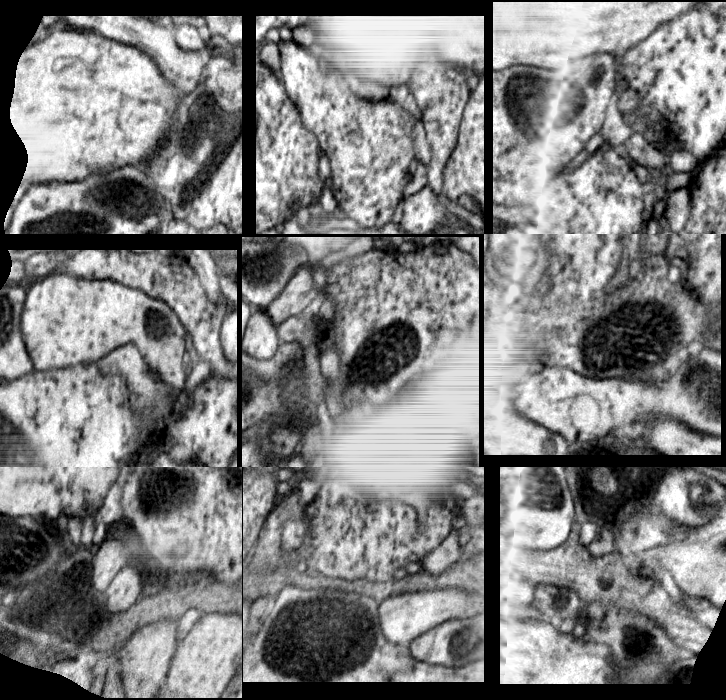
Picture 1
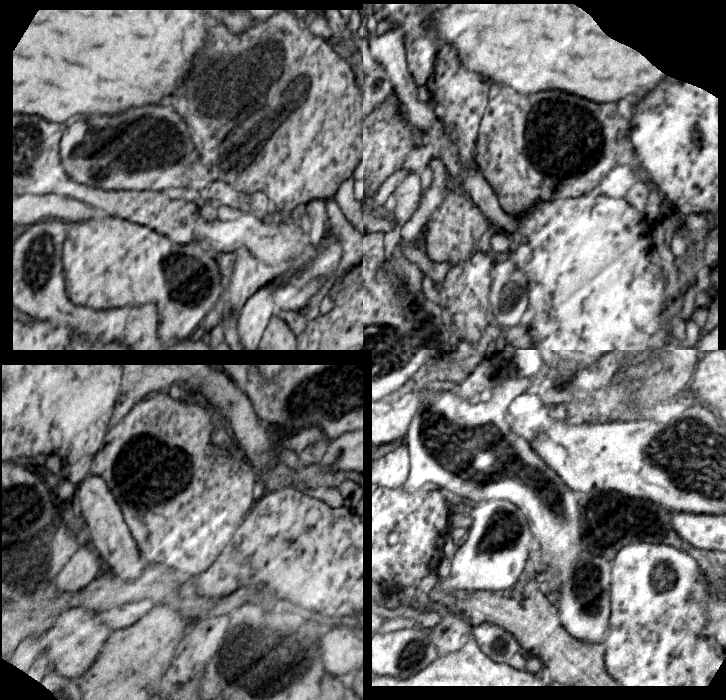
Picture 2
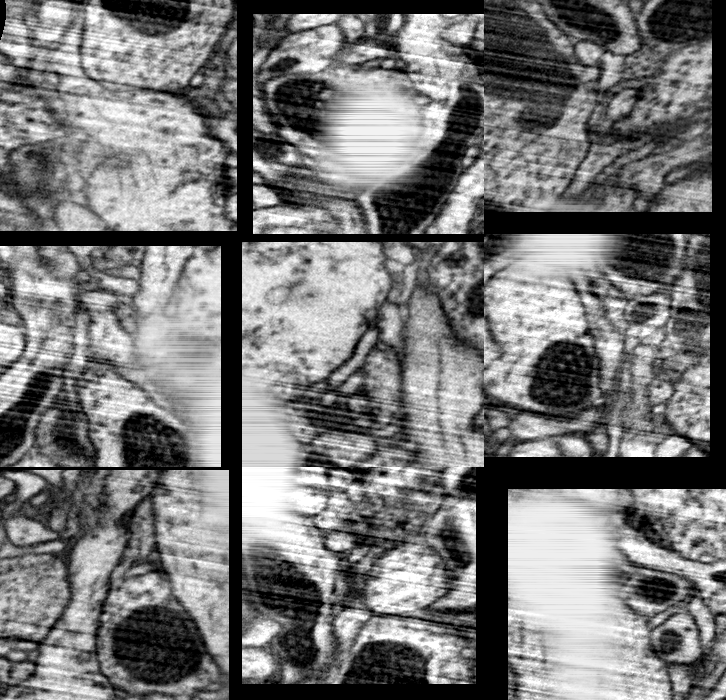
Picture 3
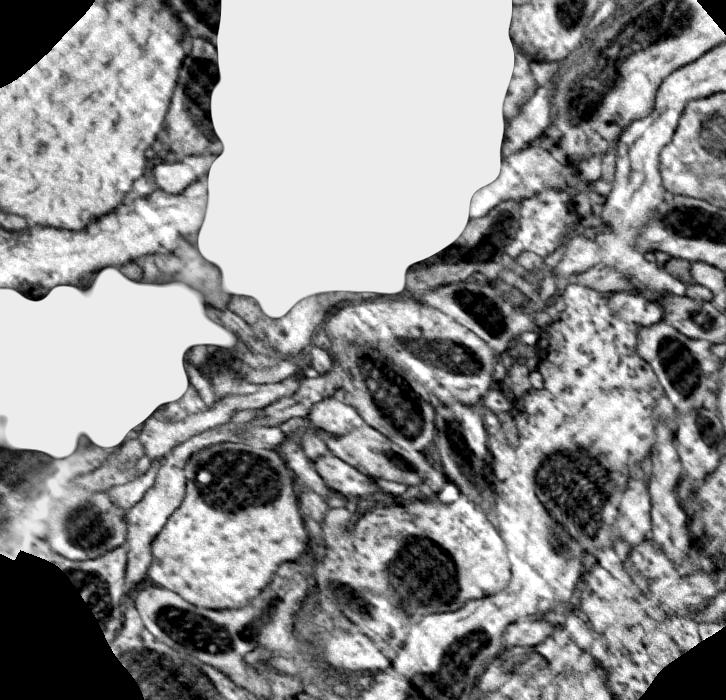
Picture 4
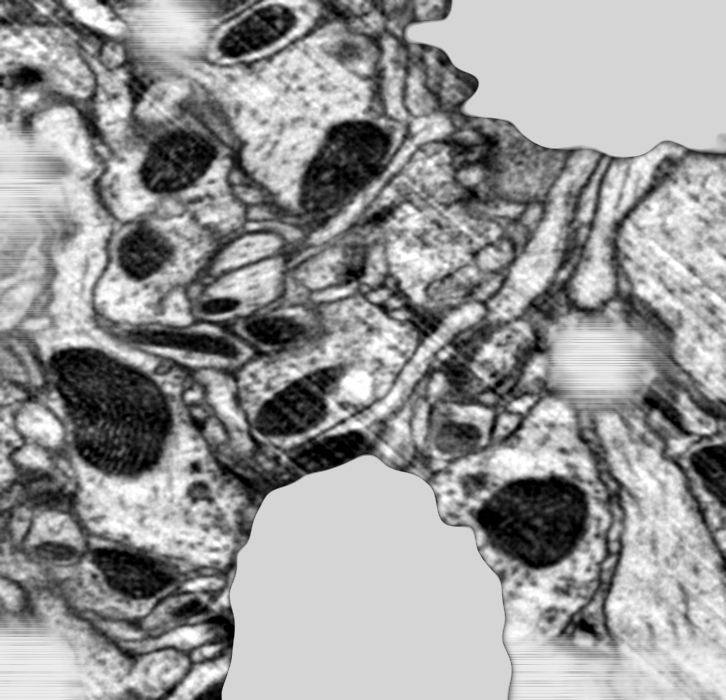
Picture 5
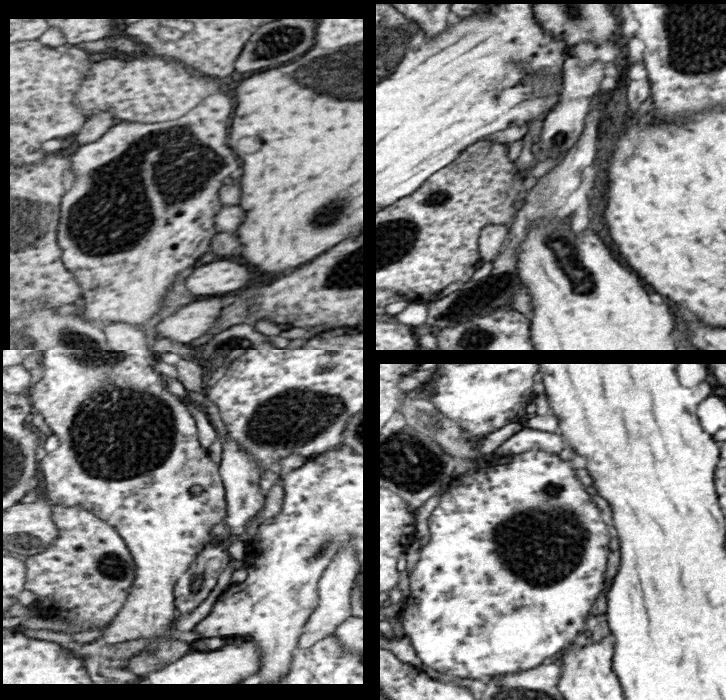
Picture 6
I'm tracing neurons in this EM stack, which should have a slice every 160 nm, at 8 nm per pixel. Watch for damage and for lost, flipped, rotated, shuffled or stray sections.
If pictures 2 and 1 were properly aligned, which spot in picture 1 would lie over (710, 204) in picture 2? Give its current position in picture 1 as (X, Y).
(697, 136)

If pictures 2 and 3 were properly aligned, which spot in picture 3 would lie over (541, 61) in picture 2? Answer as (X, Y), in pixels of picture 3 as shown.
(211, 592)

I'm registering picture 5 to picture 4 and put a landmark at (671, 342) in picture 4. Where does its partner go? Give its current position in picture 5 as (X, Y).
(167, 579)

